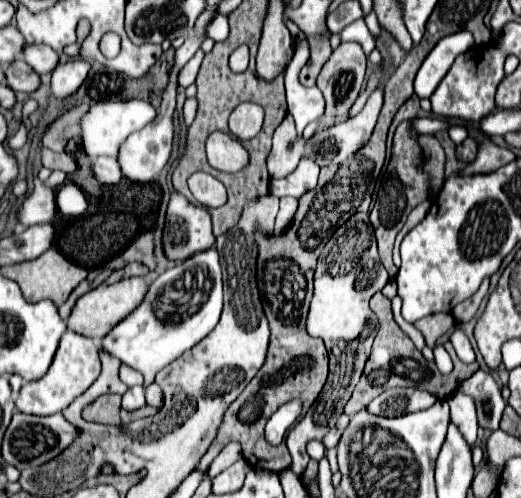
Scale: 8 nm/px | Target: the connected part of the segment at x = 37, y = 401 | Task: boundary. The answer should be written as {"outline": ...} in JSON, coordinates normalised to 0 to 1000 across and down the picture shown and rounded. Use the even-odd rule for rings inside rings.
{"outline":[[[131,663],[115,679],[111,703],[104,711],[92,747],[77,763],[50,767],[38,779],[38,791],[31,799],[31,823],[46,831],[69,831],[69,835],[96,835],[119,827],[142,799],[150,799],[180,771],[188,751],[192,751],[192,719],[180,683],[165,675],[150,675],[146,667]]]}

